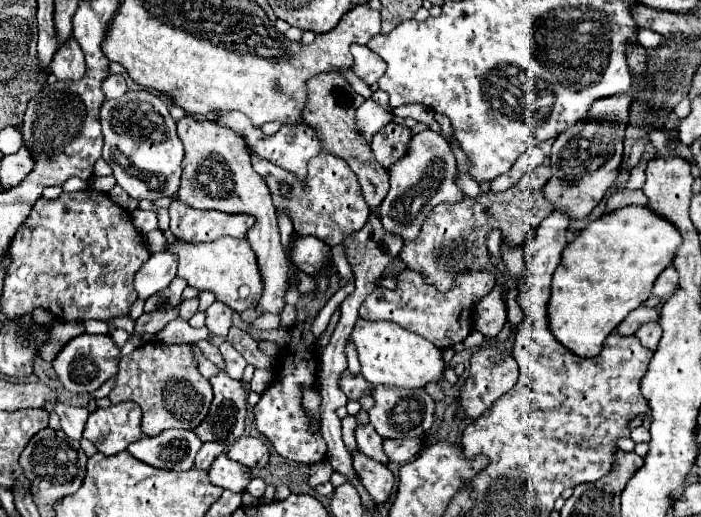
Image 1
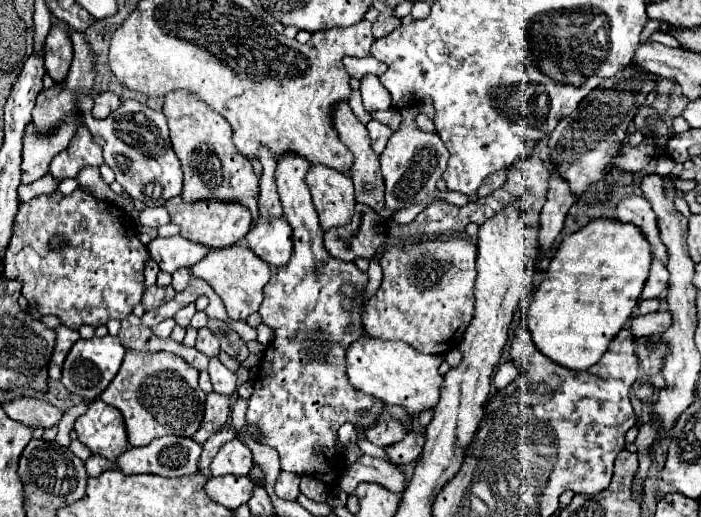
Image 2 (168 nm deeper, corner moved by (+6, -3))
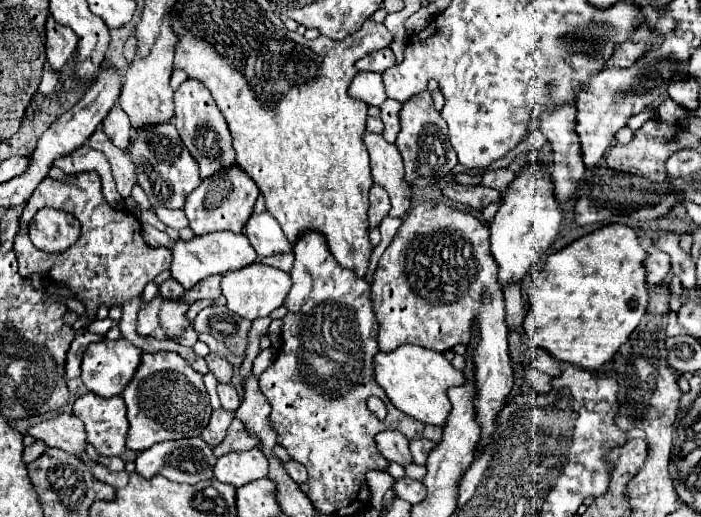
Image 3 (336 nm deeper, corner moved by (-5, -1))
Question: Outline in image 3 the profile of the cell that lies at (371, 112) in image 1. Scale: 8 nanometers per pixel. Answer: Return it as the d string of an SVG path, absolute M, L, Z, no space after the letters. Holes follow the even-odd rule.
M359 72L349 86L349 94L355 100L363 100L369 106L381 106L387 100L381 74L377 72Z

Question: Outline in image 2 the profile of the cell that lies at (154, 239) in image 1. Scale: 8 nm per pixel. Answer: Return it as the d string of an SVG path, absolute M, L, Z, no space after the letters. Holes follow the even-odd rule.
M148 254L148 260L146 260L146 268L144 268L144 276L146 276L146 286L152 286L156 284L156 274L160 272L156 260L152 260L152 254Z

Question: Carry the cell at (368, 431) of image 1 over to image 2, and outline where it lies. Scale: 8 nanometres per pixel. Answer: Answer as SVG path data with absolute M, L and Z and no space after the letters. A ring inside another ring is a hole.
M366 454L360 456L346 474L342 474L340 488L346 494L354 494L360 482L376 482L388 488L390 492L404 490L404 474L400 472L398 466L394 466L392 462L374 458L374 456L366 456Z

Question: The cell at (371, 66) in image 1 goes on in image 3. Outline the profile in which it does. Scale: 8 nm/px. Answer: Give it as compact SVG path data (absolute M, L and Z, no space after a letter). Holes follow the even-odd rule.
M383 48L383 50L375 50L375 52L367 54L355 66L365 72L385 72L393 64L395 64L395 56L393 56L391 48Z

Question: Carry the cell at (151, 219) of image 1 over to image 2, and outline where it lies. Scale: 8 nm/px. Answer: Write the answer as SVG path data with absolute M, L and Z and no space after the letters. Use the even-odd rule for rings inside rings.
M158 206L158 208L146 208L140 212L138 216L138 224L140 226L152 226L152 228L158 228L162 224L168 224L170 222L170 216L166 212L164 206Z

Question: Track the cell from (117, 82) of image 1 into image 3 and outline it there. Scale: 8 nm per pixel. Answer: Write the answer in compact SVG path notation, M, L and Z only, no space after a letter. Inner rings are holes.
M117 104L111 108L107 118L103 120L103 132L107 134L107 138L117 148L129 150L129 144L131 144L131 124L129 124L127 114Z

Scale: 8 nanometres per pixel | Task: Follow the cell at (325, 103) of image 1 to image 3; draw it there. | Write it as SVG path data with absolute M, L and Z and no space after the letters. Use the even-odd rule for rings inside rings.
M365 134L365 146L371 156L371 172L373 182L387 188L391 196L391 210L389 216L401 218L411 206L413 190L405 182L405 168L403 158L395 144L389 144L379 134Z

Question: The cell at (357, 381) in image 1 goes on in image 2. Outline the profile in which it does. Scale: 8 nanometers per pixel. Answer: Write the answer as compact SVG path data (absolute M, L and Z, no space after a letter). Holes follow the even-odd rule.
M288 152L278 158L276 166L276 184L280 202L284 208L284 218L292 226L294 232L294 254L290 262L284 268L278 268L276 276L270 278L270 282L264 286L264 302L258 310L262 316L262 322L268 324L274 330L274 340L266 348L258 378L254 382L252 398L248 400L248 412L246 420L248 424L256 424L260 428L260 442L266 446L272 446L280 454L280 466L282 470L294 472L298 476L314 476L328 486L334 486L338 476L342 474L342 458L336 452L336 430L344 422L362 424L364 430L376 420L376 416L382 412L384 402L380 398L374 398L370 394L364 394L350 386L346 376L346 348L360 338L362 322L362 292L368 284L366 272L360 272L354 262L342 262L328 254L322 242L322 228L318 224L318 214L314 210L314 204L310 200L310 190L304 184L304 174L308 172L312 164L304 160L302 156L296 156L296 152ZM352 324L352 334L344 334L344 328Z

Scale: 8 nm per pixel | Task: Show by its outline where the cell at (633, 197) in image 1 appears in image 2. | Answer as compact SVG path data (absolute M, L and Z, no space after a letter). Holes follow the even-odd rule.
M628 194L626 198L622 198L618 202L618 206L614 208L614 214L618 220L622 222L632 222L636 224L648 238L648 242L652 244L652 254L656 258L660 258L662 262L666 262L666 246L660 242L658 236L658 226L656 226L656 214L652 210L652 206L648 204L648 200L640 194Z

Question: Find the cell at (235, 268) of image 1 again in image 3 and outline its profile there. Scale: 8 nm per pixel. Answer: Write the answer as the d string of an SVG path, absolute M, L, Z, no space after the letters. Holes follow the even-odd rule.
M255 262L253 266L245 266L243 270L227 272L223 274L223 296L227 298L227 308L233 314L239 314L247 320L257 320L263 316L269 316L275 308L279 308L285 300L285 296L291 290L291 278L287 272L277 270L273 266L265 266L261 262Z

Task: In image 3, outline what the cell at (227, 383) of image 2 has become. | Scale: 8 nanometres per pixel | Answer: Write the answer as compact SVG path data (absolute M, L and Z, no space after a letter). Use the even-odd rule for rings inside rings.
M219 384L217 392L219 392L219 400L221 400L221 406L223 408L227 408L231 412L235 412L239 408L241 398L239 398L235 386L231 386L231 384Z

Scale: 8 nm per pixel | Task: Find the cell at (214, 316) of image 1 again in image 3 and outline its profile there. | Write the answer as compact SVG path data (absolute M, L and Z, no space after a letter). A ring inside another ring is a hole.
M209 354L207 358L207 366L209 366L209 372L217 378L219 384L227 384L231 382L231 376L233 376L233 368L217 354Z

